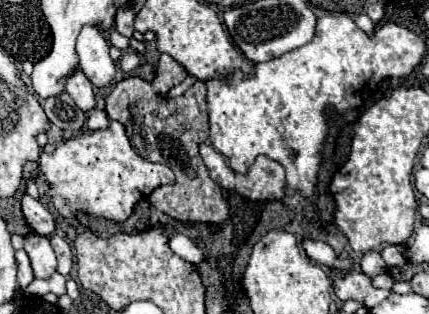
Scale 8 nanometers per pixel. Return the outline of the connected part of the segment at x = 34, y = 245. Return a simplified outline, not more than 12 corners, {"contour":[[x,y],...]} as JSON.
{"contour":[[25,236],[35,278],[51,278],[57,258],[49,238]]}

